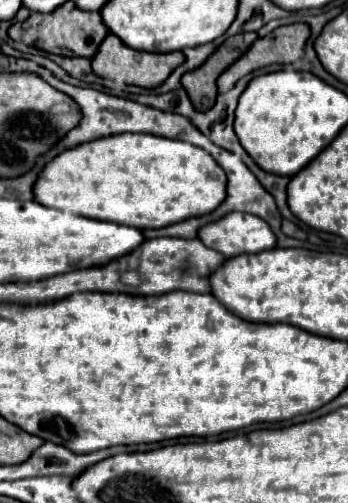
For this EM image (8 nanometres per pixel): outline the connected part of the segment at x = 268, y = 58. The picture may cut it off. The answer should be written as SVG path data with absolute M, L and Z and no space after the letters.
M290 24L276 28L270 36L258 38L250 50L238 58L224 74L218 78L218 90L228 92L242 76L268 66L268 64L292 64L304 54L304 46L310 38L308 24Z

